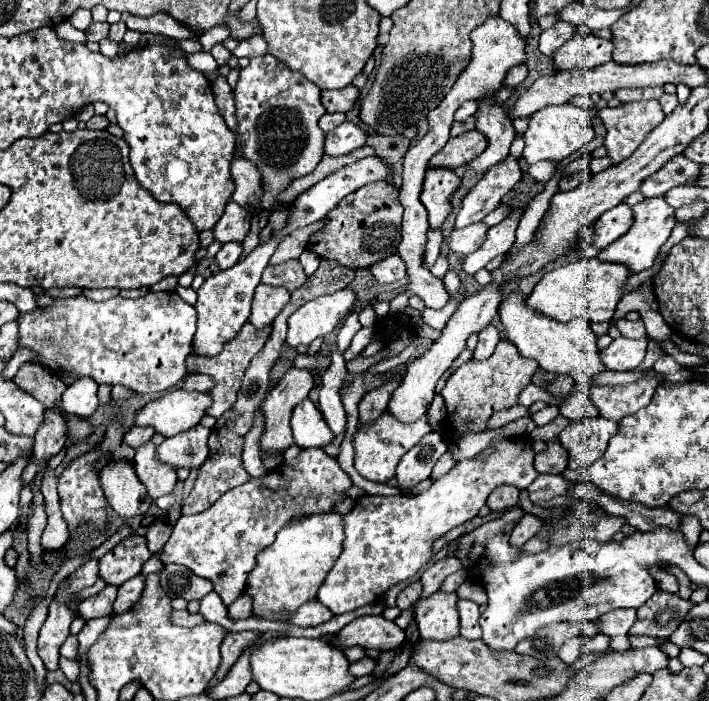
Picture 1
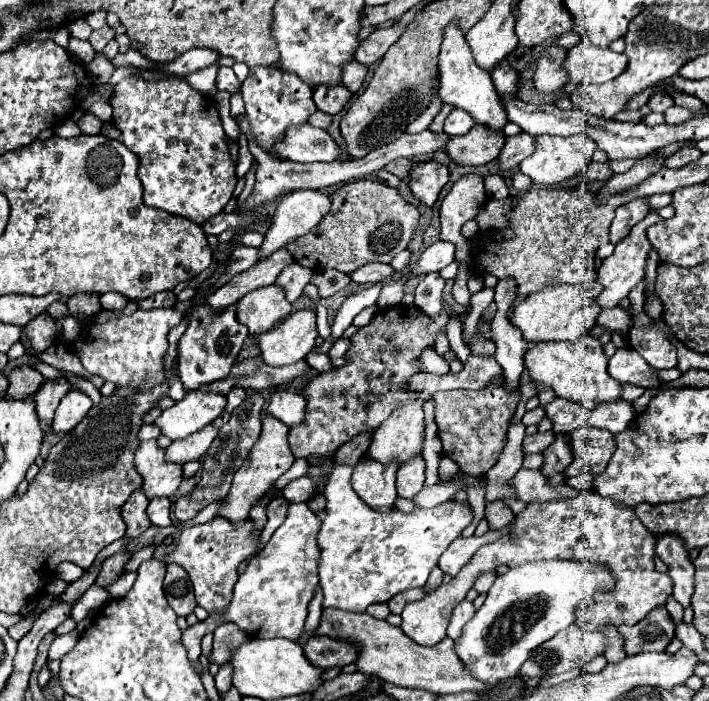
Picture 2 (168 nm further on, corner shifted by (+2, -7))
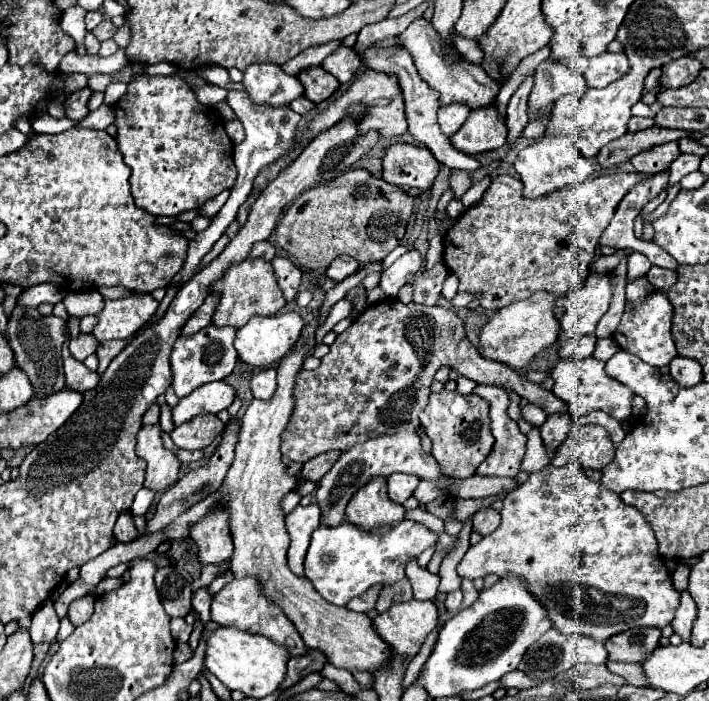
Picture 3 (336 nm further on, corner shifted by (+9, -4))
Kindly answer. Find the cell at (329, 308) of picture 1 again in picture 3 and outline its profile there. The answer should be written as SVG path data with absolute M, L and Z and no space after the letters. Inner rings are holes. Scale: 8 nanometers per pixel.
M284 312L284 314L276 314L276 316L260 316L260 318L252 318L246 326L242 326L236 334L236 350L238 356L254 366L254 368L266 368L274 362L280 362L296 344L296 340L300 338L304 328L304 322L300 318L298 312Z

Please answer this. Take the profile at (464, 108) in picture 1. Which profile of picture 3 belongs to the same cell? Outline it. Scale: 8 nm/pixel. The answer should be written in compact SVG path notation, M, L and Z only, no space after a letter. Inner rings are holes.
M452 104L452 106L442 106L438 110L438 124L440 130L446 136L452 136L456 130L460 130L460 126L466 122L470 114L470 108L466 104Z

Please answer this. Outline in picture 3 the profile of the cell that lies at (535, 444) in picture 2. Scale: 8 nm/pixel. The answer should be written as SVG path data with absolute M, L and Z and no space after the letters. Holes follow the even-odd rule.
M476 384L474 392L476 392L478 396L482 396L484 400L490 402L490 418L492 418L490 428L492 428L492 434L494 434L494 438L496 438L490 456L478 466L476 474L490 474L490 476L516 476L516 474L520 472L520 462L522 462L522 458L524 458L526 442L528 442L528 440L526 440L526 436L518 430L518 424L516 424L514 420L510 420L510 416L506 414L506 408L508 408L510 400L508 400L506 392L504 392L502 388L498 388L496 384L492 384L492 386L490 386L490 384Z

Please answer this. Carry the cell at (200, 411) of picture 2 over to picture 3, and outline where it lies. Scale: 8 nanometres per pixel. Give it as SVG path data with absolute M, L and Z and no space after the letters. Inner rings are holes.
M226 382L204 384L192 394L180 398L180 402L172 408L172 422L174 426L180 426L202 414L218 414L220 410L226 410L232 404L234 396L234 388Z

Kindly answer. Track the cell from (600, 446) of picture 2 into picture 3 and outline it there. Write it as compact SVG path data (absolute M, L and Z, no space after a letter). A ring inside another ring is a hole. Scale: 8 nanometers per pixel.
M576 426L552 458L554 466L578 462L586 470L602 470L614 458L610 434L602 426Z

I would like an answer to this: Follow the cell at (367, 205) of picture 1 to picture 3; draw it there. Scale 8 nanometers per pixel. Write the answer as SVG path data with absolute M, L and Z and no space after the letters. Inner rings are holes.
M354 168L302 192L280 220L276 244L308 270L326 270L334 258L344 254L364 266L382 262L404 238L412 208L414 200L398 186Z

